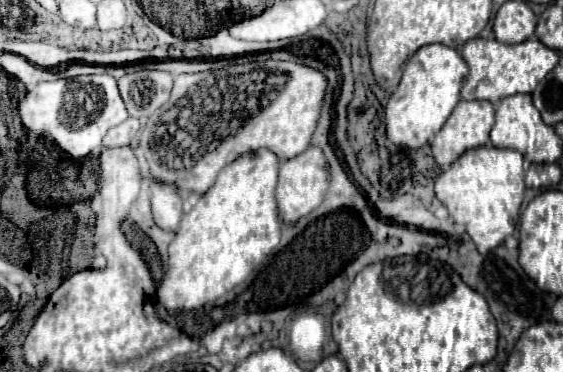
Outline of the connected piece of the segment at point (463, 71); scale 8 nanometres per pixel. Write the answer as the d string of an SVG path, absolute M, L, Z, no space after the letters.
M433 43L421 47L405 65L403 77L387 101L385 129L393 145L407 149L419 149L431 141L431 137L443 127L455 105L459 103L459 91L467 77L467 65L459 51Z

